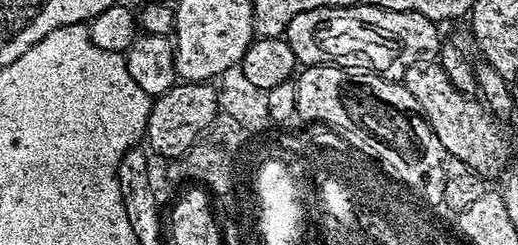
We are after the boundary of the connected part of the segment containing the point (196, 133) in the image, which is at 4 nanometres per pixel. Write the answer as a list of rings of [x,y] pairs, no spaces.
[[[209,82],[174,84],[166,94],[156,95],[152,103],[144,141],[149,142],[148,149],[154,155],[157,153],[159,157],[165,158],[164,160],[176,160],[186,154],[213,125],[219,113],[218,91]]]

